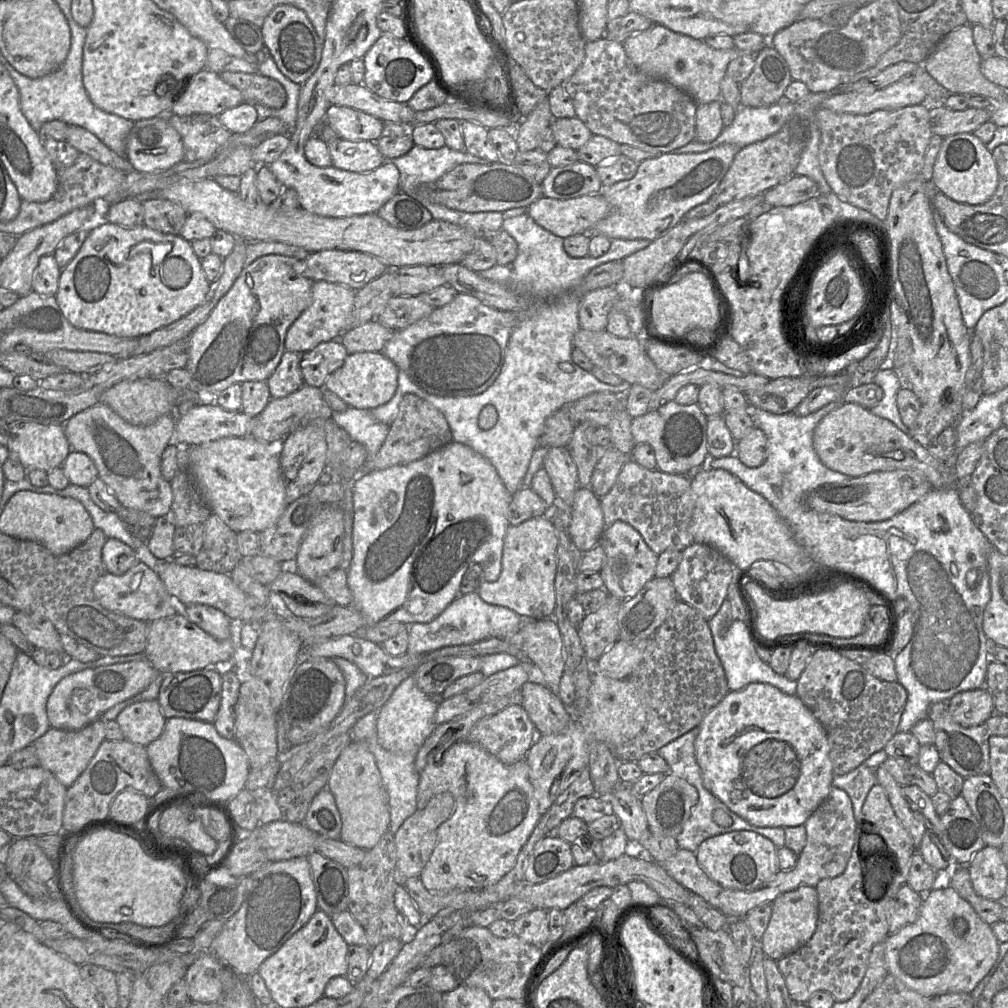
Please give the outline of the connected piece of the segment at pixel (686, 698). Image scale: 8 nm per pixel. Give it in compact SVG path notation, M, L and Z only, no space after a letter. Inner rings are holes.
M678 600L662 625L646 641L646 648L639 666L627 677L639 692L646 711L646 723L637 736L614 749L613 754L618 762L637 762L643 755L658 751L667 743L697 727L730 691L723 665L715 651L708 622L695 608Z

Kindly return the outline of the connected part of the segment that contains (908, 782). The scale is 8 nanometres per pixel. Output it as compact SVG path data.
M888 757L882 765L901 786L918 786L930 797L938 791L932 774L910 764L905 759Z

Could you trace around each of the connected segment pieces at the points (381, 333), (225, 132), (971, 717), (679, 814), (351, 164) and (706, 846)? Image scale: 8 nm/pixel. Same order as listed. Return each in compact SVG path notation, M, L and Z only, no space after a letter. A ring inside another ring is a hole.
M375 319L346 331L341 336L340 342L344 345L348 354L382 352L385 344L394 334L394 330L385 327Z
M168 114L167 119L182 138L184 161L187 162L211 158L232 136L232 133L221 124L218 116Z
M985 687L955 694L949 700L948 711L952 719L965 728L980 725L993 715L1002 715L997 713L992 696Z
M667 773L658 786L641 797L650 832L676 838L697 801L698 791L693 785Z
M337 138L328 143L333 166L357 173L371 172L385 163L376 142Z
M736 830L704 840L695 856L701 868L716 883L727 889L752 891L770 881L780 870L777 847L761 834Z

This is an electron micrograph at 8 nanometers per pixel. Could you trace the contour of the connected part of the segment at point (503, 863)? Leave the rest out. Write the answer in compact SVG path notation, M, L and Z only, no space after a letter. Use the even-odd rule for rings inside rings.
M466 739L457 741L420 773L417 808L425 808L433 796L442 792L452 794L456 805L452 815L438 827L436 846L419 875L424 887L430 892L445 892L454 889L481 890L497 883L514 867L520 850L542 816L529 780L526 759L507 765L475 743Z

